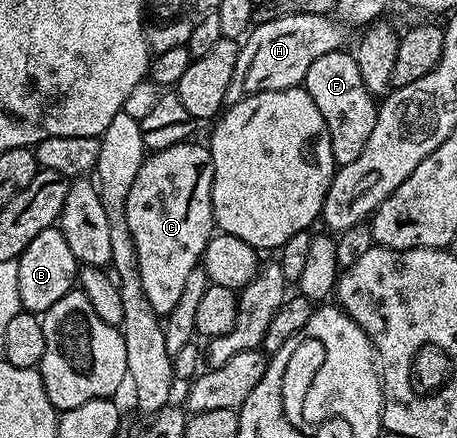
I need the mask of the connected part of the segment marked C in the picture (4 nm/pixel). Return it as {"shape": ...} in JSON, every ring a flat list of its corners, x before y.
{"shape":[[192,140,181,141,166,149,150,152,135,176,134,185,127,195,127,224,134,237,135,253,138,256,139,275,142,276,143,291,158,315,175,311,179,294,187,284,187,275,198,268,204,258,209,238,215,232,211,187,213,186,213,160,208,144,193,145]]}

